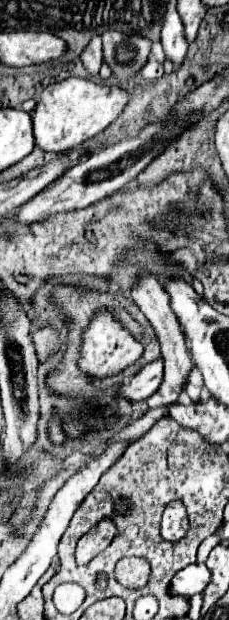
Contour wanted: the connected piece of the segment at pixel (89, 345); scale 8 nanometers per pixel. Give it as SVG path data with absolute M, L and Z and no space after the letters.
M100 309L84 333L82 357L80 357L78 365L86 373L92 373L96 377L108 377L108 375L120 373L124 367L132 365L140 355L142 355L142 343L136 341L132 337L132 333L120 321L116 321L106 309Z

